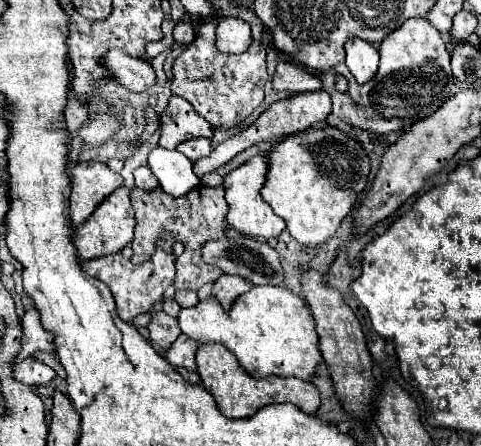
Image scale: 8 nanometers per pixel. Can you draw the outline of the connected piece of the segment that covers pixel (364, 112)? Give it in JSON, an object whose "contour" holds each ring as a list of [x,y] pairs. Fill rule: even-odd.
{"contour":[[[421,17],[409,19],[397,31],[393,31],[391,35],[387,35],[383,39],[383,43],[381,43],[381,67],[369,83],[359,85],[351,77],[345,63],[339,63],[333,69],[329,69],[327,73],[323,73],[321,81],[323,81],[323,91],[327,91],[331,95],[335,117],[345,121],[347,125],[353,125],[353,127],[359,127],[359,129],[365,129],[371,133],[379,133],[379,135],[387,135],[391,131],[401,131],[405,127],[411,127],[415,121],[421,121],[423,117],[429,117],[431,113],[435,113],[435,109],[439,109],[443,105],[443,101],[449,97],[451,85],[455,83],[453,73],[451,73],[451,65],[449,65],[447,41],[441,37],[441,33],[427,19],[421,19]],[[337,75],[343,75],[347,79],[347,87],[349,87],[347,93],[339,93],[335,89]]]}

